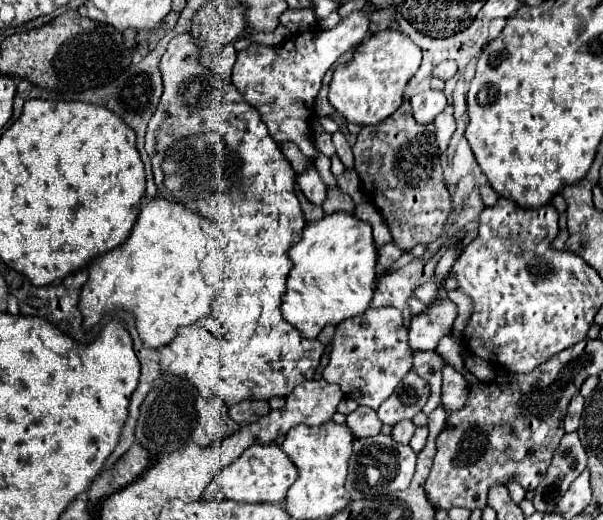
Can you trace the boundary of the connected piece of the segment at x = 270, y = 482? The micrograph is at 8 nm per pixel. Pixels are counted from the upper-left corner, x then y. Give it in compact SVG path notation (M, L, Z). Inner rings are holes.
M252 445L248 447L234 463L224 467L218 473L218 481L226 499L232 501L268 501L268 503L282 503L286 499L286 491L296 481L298 471L290 457L278 445Z

